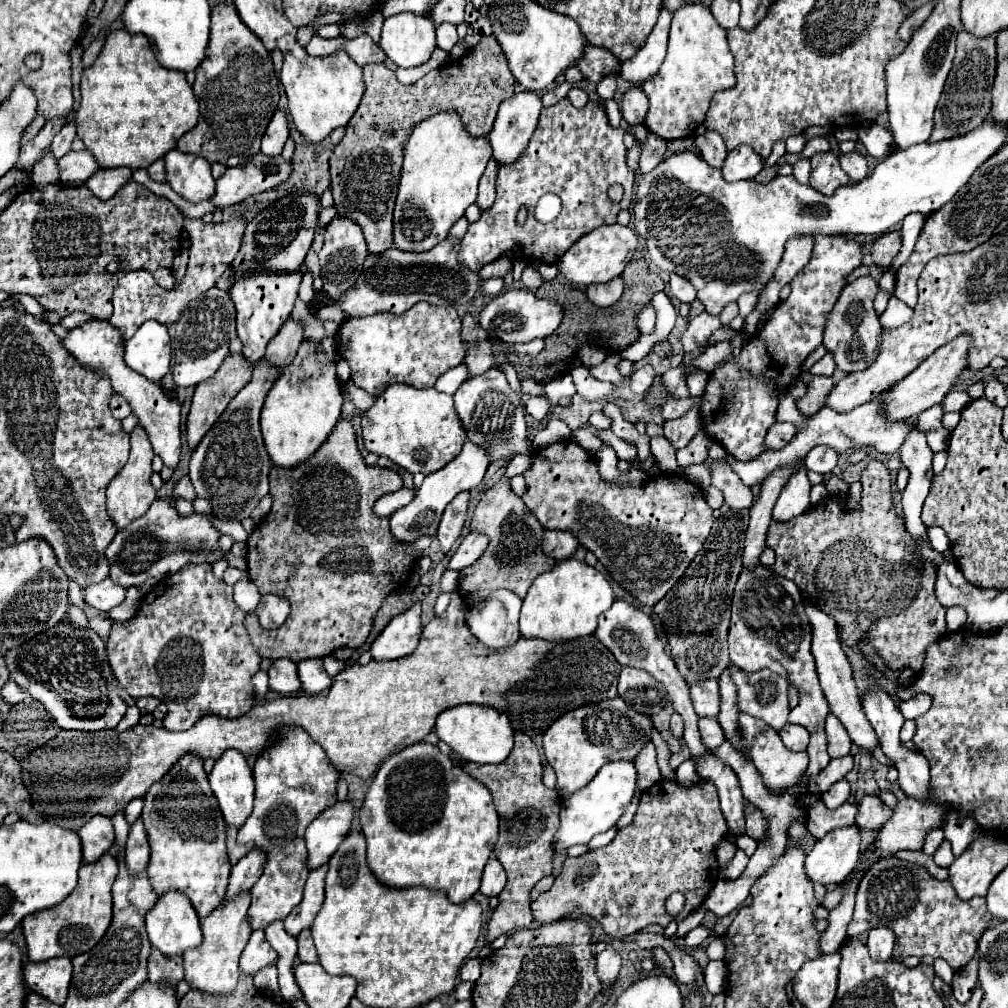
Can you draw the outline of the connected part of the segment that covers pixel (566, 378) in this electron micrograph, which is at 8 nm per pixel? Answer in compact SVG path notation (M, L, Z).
M564 373L562 377L546 383L546 397L552 401L552 409L558 405L560 397L572 397L574 393L576 393L576 387L570 373Z

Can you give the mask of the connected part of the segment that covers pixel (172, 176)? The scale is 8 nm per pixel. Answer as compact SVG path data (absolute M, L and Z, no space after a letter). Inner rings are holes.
M172 149L164 157L166 161L166 183L190 203L208 201L214 197L214 177L210 173L210 163L196 155L180 153Z

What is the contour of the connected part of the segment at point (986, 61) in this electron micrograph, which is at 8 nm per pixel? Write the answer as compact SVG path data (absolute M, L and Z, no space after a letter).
M962 29L958 33L956 57L934 115L934 131L930 137L932 143L964 135L970 129L980 127L982 121L986 121L992 109L994 73L996 73L996 37L970 37L970 33Z

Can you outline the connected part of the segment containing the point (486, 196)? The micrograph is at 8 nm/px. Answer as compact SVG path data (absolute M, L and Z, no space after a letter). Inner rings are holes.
M494 159L488 163L482 179L480 179L480 187L478 187L478 199L476 205L480 207L480 211L490 209L490 205L494 205L494 197L496 197L496 189L494 189L494 181L496 181L496 163Z

